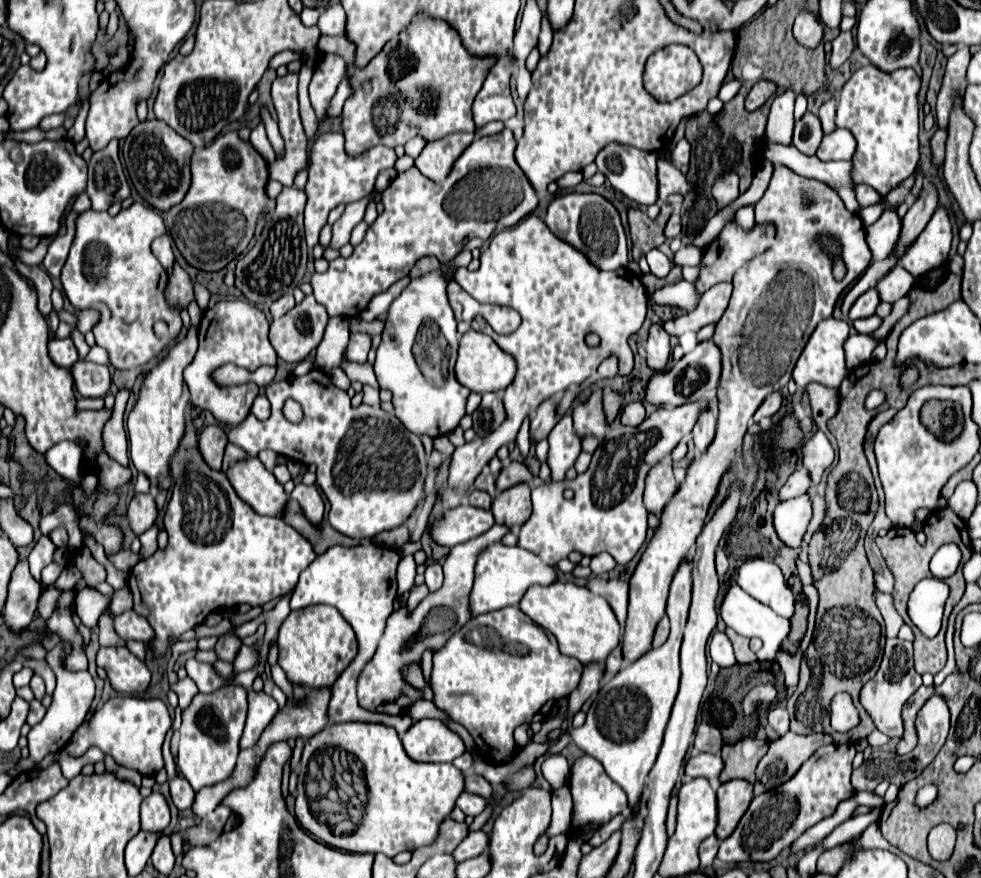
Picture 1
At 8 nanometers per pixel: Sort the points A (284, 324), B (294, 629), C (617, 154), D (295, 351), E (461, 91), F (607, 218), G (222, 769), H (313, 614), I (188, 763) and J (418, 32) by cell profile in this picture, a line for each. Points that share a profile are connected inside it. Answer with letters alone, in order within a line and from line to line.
A D
B H
C
E J
F
G I

